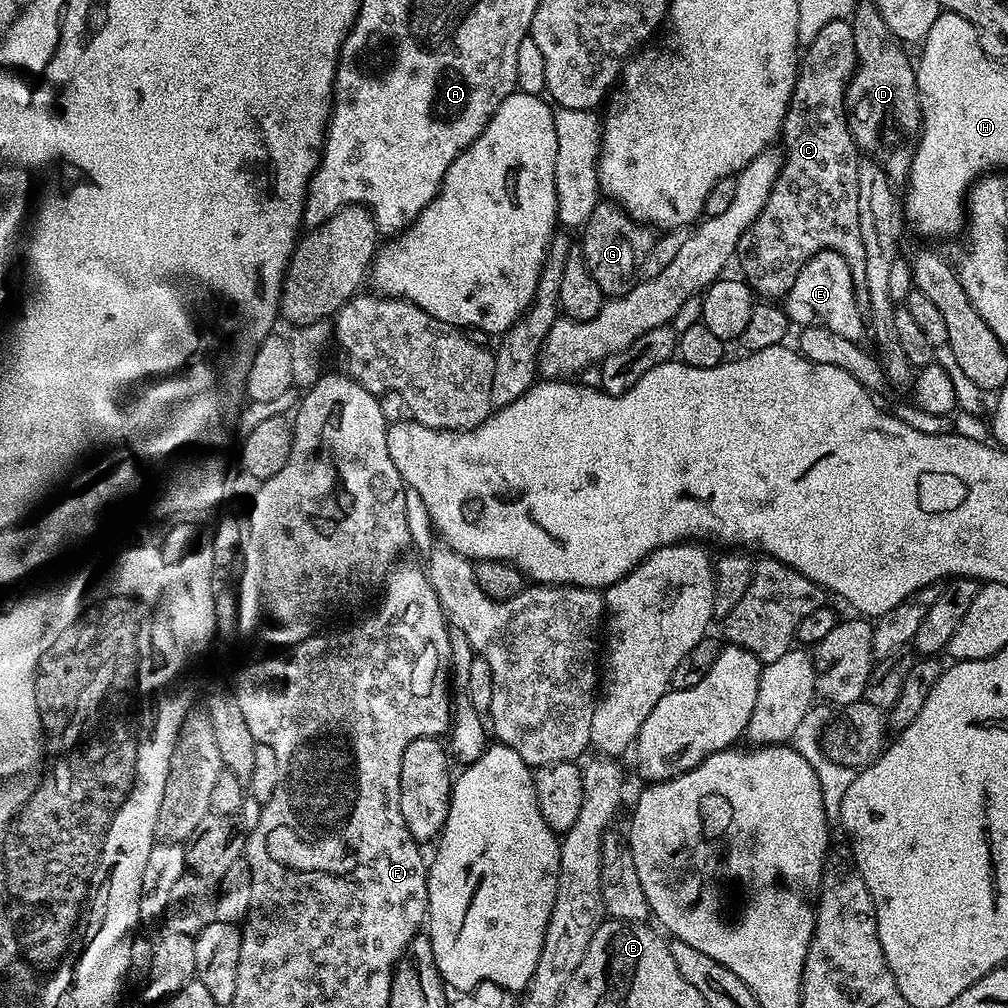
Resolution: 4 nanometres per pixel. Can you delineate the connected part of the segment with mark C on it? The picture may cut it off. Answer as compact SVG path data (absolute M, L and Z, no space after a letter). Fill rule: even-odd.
M847 19L826 22L818 38L811 40L803 49L798 64L796 85L782 129L784 164L774 182L774 190L770 190L770 198L766 198L762 214L758 214L756 221L744 231L736 247L735 259L740 260L743 279L753 293L764 295L761 297L780 298L780 280L787 279L790 285L794 282L800 268L807 262L804 236L820 236L824 228L832 228L834 224L840 224L840 232L844 232L844 224L858 220L858 166L861 157L848 128L848 117L844 114L844 90L855 73L856 43L851 23ZM800 208L804 208L804 224L796 220L796 212L800 212Z

